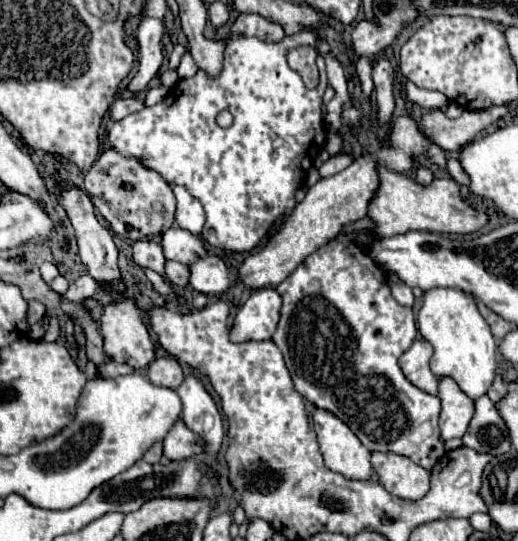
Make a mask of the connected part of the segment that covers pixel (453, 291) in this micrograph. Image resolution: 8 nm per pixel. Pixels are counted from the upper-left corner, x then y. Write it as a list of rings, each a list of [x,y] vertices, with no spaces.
[[[459,288],[427,290],[417,314],[417,326],[421,336],[433,346],[431,370],[435,376],[451,376],[473,400],[487,394],[497,368],[497,342],[469,292]]]

